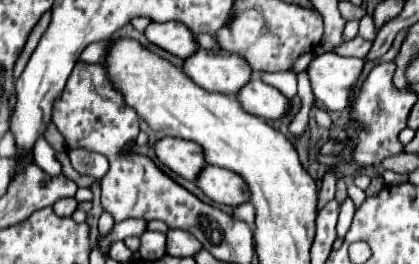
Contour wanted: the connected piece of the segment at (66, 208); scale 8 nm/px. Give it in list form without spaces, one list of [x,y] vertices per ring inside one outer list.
[[[63,198],[53,206],[55,214],[59,214],[59,216],[71,216],[75,212],[75,208],[77,208],[77,200],[75,198]]]

